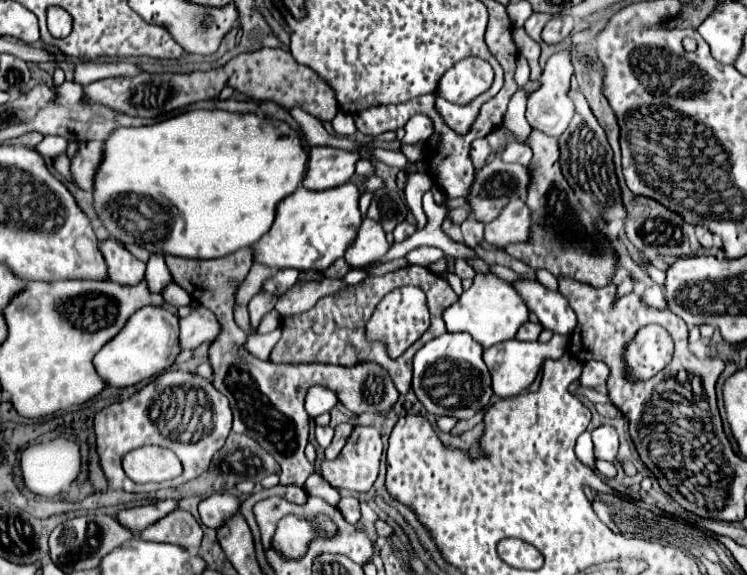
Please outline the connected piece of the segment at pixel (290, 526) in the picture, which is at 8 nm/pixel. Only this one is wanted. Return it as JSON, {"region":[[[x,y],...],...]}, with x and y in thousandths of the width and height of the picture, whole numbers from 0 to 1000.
{"region":[[[382,897],[368,925],[368,953],[379,957],[382,967],[398,970],[406,967],[419,932],[422,925],[411,904],[400,904],[398,897]]]}

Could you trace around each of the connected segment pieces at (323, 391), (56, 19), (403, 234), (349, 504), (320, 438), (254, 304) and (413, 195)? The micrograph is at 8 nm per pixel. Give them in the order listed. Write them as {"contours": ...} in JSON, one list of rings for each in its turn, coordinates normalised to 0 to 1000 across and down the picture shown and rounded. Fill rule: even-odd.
{"contours":[[[[419,671],[414,682],[411,682],[411,696],[408,696],[408,713],[416,727],[427,723],[427,720],[435,720],[440,717],[446,706],[451,703],[451,689],[448,682],[438,678],[438,675],[430,675],[430,671]]],[[[79,10],[63,17],[63,45],[74,66],[84,66],[95,56],[95,35],[98,31]]],[[[539,383],[539,386],[534,386],[534,393],[526,400],[526,407],[529,407],[529,421],[539,421],[539,417],[545,417],[548,410],[553,410],[556,407],[556,393],[553,390],[548,390],[545,383]]],[[[467,863],[467,866],[456,866],[454,873],[454,890],[459,894],[459,901],[467,908],[467,911],[478,911],[483,904],[483,883],[481,883],[481,870]]],[[[424,741],[422,744],[422,762],[432,779],[438,779],[446,765],[446,744],[443,741]]],[[[352,504],[339,515],[339,522],[336,522],[333,532],[331,532],[331,536],[333,536],[333,550],[336,550],[339,570],[344,570],[347,560],[349,560],[349,553],[352,553],[357,543],[365,539],[368,525],[371,525],[371,518],[368,518],[365,511],[360,511],[360,508],[352,508]]],[[[556,299],[556,303],[545,306],[542,327],[539,327],[542,351],[545,351],[548,365],[550,365],[550,372],[556,376],[561,400],[566,400],[572,393],[572,372],[564,362],[564,344],[566,344],[566,337],[572,330],[577,330],[577,323],[580,323],[580,313],[569,299]]]]}

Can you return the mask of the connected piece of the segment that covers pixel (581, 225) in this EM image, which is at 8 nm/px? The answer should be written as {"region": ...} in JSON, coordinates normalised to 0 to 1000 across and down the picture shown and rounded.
{"region":[[[711,226],[705,254],[714,261],[711,278],[711,323],[705,358],[711,362],[711,417],[681,424],[676,435],[711,463],[714,470],[730,466],[743,480],[762,480],[775,490],[805,501],[818,494],[826,473],[826,442],[821,424],[805,407],[802,390],[791,369],[778,358],[770,334],[759,320],[748,289],[748,254],[743,237],[727,237],[727,230]]]}

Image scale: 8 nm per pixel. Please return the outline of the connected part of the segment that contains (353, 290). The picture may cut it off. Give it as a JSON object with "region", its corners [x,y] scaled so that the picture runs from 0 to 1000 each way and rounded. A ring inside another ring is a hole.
{"region":[[[550,459],[545,466],[526,470],[515,480],[494,480],[486,490],[481,490],[478,497],[465,497],[465,501],[454,504],[451,515],[443,511],[443,515],[430,518],[414,543],[406,543],[406,546],[398,546],[398,550],[382,550],[376,557],[376,591],[363,609],[363,630],[365,633],[432,630],[432,633],[470,637],[470,633],[478,633],[478,630],[497,626],[497,630],[505,630],[513,640],[518,640],[531,678],[537,685],[542,685],[550,675],[550,626],[553,626],[556,612],[569,595],[574,595],[577,588],[598,577],[593,553],[590,553],[590,543],[601,529],[606,529],[609,522],[612,522],[612,511],[598,494],[598,487],[580,477],[569,463]],[[542,494],[561,497],[569,508],[572,536],[574,536],[574,546],[577,546],[577,570],[572,570],[572,577],[556,598],[550,598],[550,605],[545,605],[545,612],[539,612],[539,619],[534,619],[534,626],[523,626],[523,619],[518,619],[518,612],[513,612],[513,598],[497,598],[491,591],[489,567],[491,567],[491,557],[497,553],[497,544],[501,543],[507,523],[531,497],[542,497]]]}

